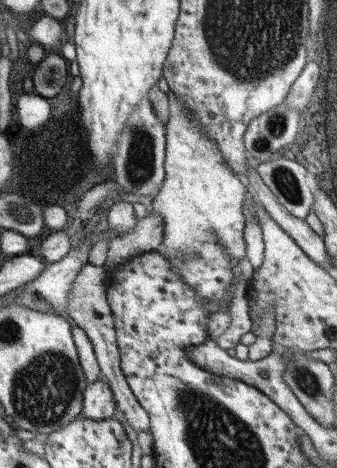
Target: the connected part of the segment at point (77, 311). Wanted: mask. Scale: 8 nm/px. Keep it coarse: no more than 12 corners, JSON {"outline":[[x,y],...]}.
{"outline":[[87,262],[72,284],[71,318],[138,433],[150,418],[121,368],[107,272]]}

